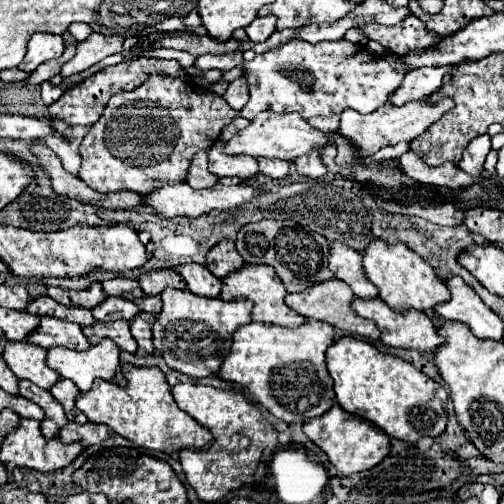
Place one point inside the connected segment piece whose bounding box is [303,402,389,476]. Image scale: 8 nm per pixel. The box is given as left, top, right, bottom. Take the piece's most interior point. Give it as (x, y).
(352, 445)

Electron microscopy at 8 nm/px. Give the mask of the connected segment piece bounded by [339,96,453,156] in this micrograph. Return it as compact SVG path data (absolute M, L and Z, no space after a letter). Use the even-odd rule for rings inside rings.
M443 96L443 100L439 100L439 102L429 102L425 98L425 100L411 100L403 106L393 106L387 102L387 104L383 104L383 108L377 108L371 114L357 114L355 110L347 110L341 114L339 134L347 136L359 148L361 156L373 156L383 146L411 142L423 130L427 130L433 122L437 122L445 112L449 112L451 106L453 106L453 100Z

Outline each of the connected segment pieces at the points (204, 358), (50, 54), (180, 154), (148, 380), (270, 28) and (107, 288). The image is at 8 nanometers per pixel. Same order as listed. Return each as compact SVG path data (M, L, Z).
M165 288L161 292L163 310L153 324L153 346L163 356L169 368L191 378L205 378L219 370L229 354L231 336L241 326L251 322L249 300L223 302L221 298L203 298L189 290Z
M33 34L27 46L27 54L23 58L23 62L19 64L21 70L25 72L33 72L39 64L51 60L51 58L59 58L65 50L65 42L63 36L55 36L55 34Z
M153 74L139 88L113 96L105 106L103 116L89 128L79 148L83 156L79 178L97 192L131 190L139 194L163 188L167 184L185 182L193 156L201 150L209 150L215 140L219 140L221 130L233 122L233 116L237 118L239 110L233 110L225 98L213 94L211 90L199 90L185 80Z
M129 362L121 364L125 384L111 380L95 380L93 388L79 394L77 408L91 420L107 424L115 434L135 442L149 450L183 450L183 448L207 448L213 444L211 432L183 412L171 396L171 386L165 374L157 366L135 366Z
M267 14L267 16L257 16L247 28L247 36L251 42L265 42L275 30L277 30L277 20L273 14Z
M129 278L105 280L105 282L101 282L101 286L103 286L103 292L107 296L121 296L123 292L139 292L137 280L129 280Z

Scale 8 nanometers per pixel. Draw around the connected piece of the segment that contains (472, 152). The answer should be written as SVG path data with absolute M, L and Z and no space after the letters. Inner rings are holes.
M487 134L477 136L463 150L463 158L459 162L459 168L465 170L465 172L469 172L471 176L477 176L483 170L483 162L485 162L485 156L487 156L489 150L491 150L491 138Z

